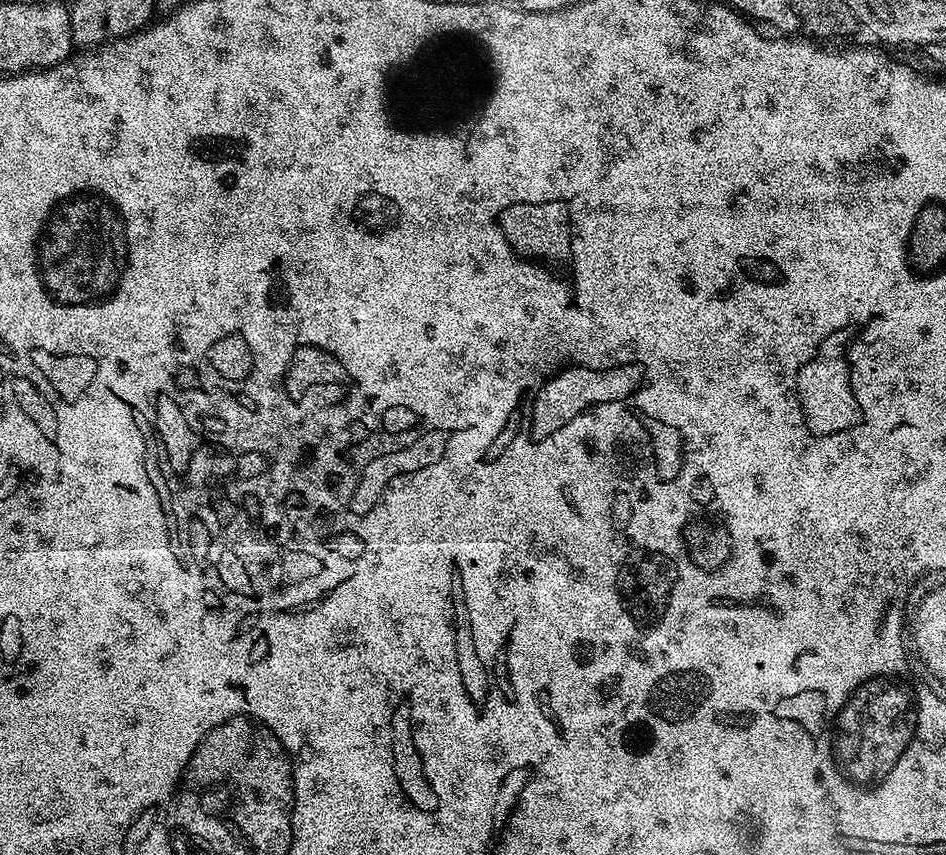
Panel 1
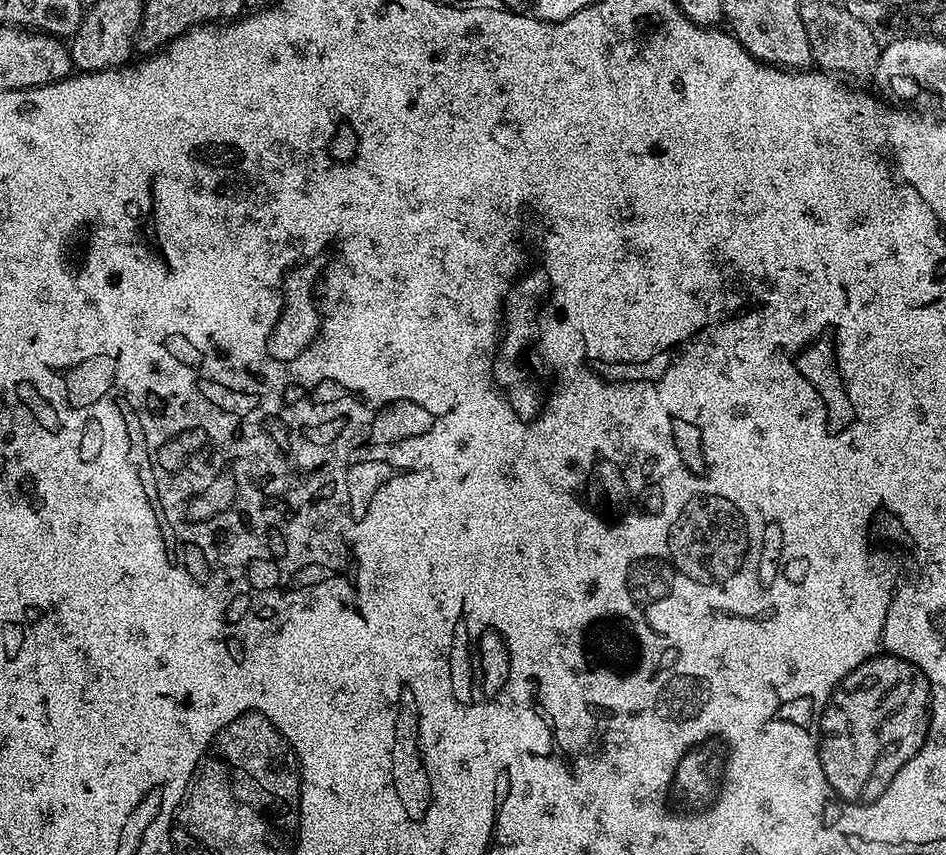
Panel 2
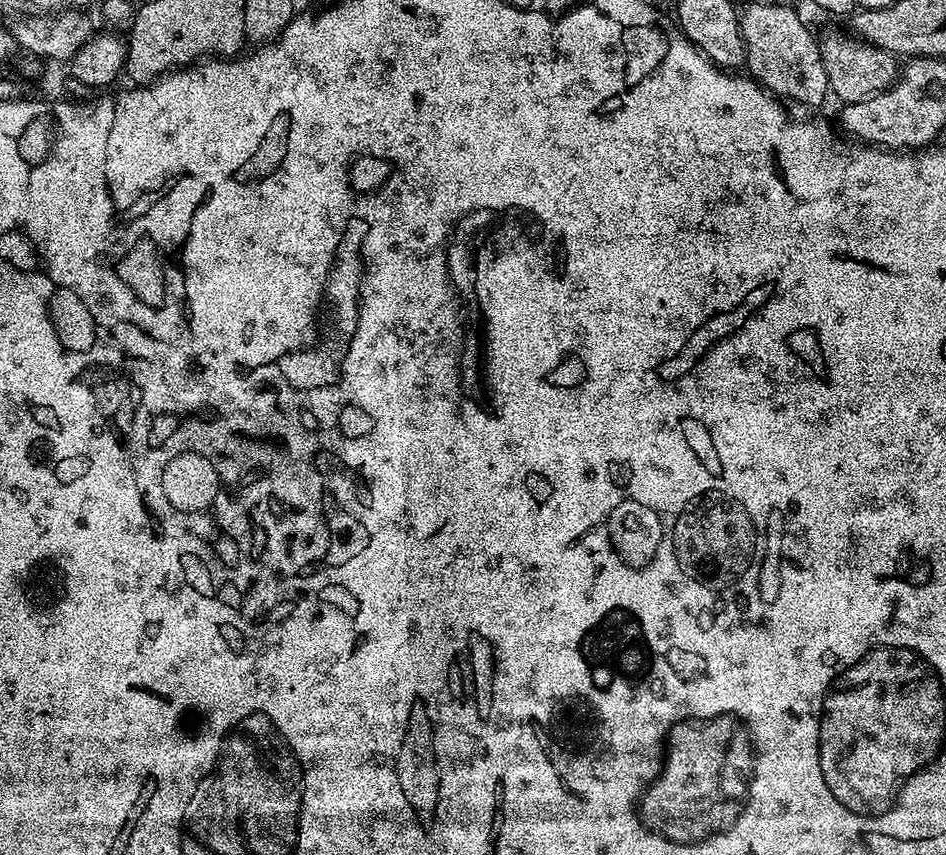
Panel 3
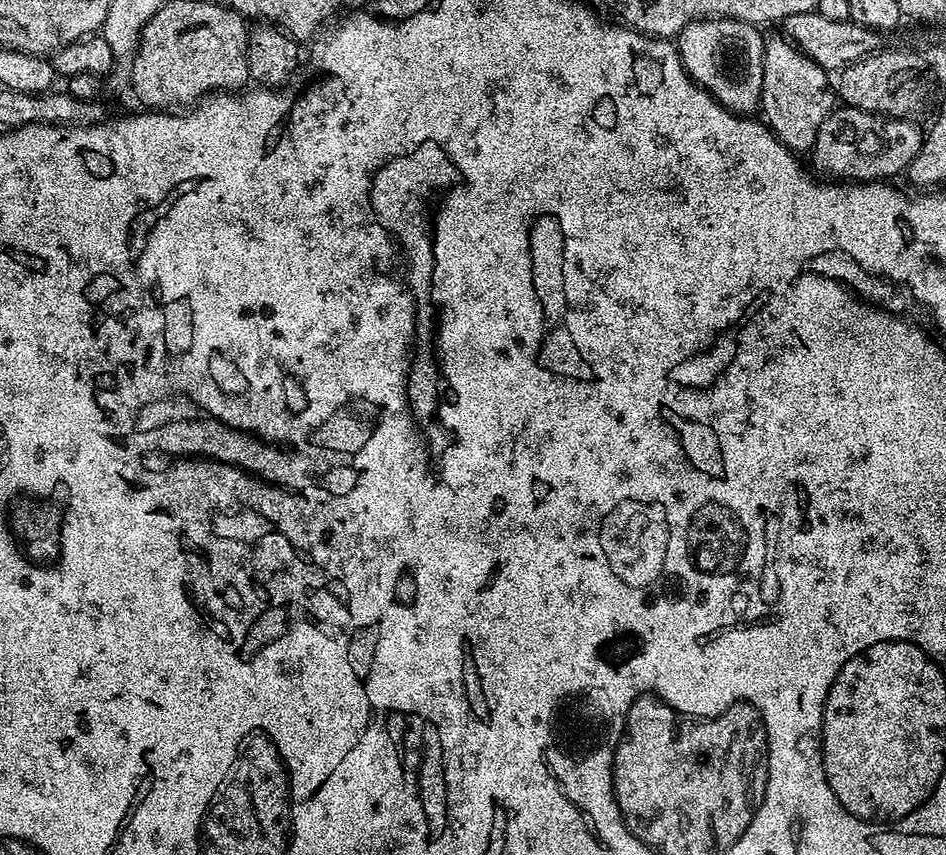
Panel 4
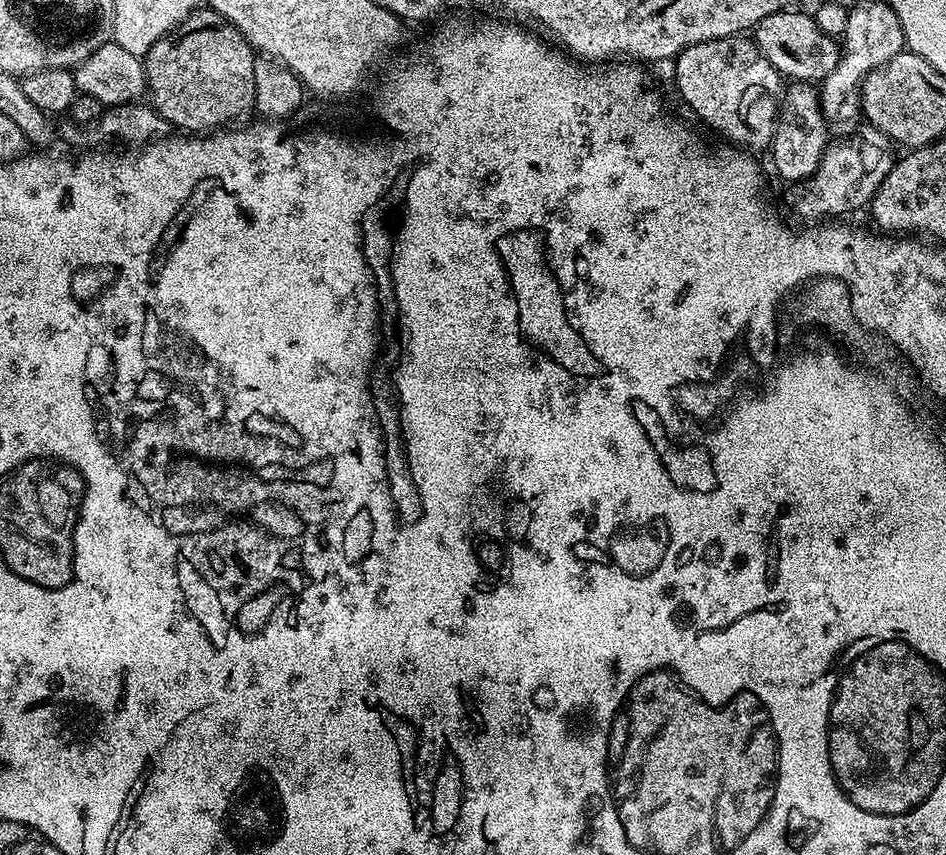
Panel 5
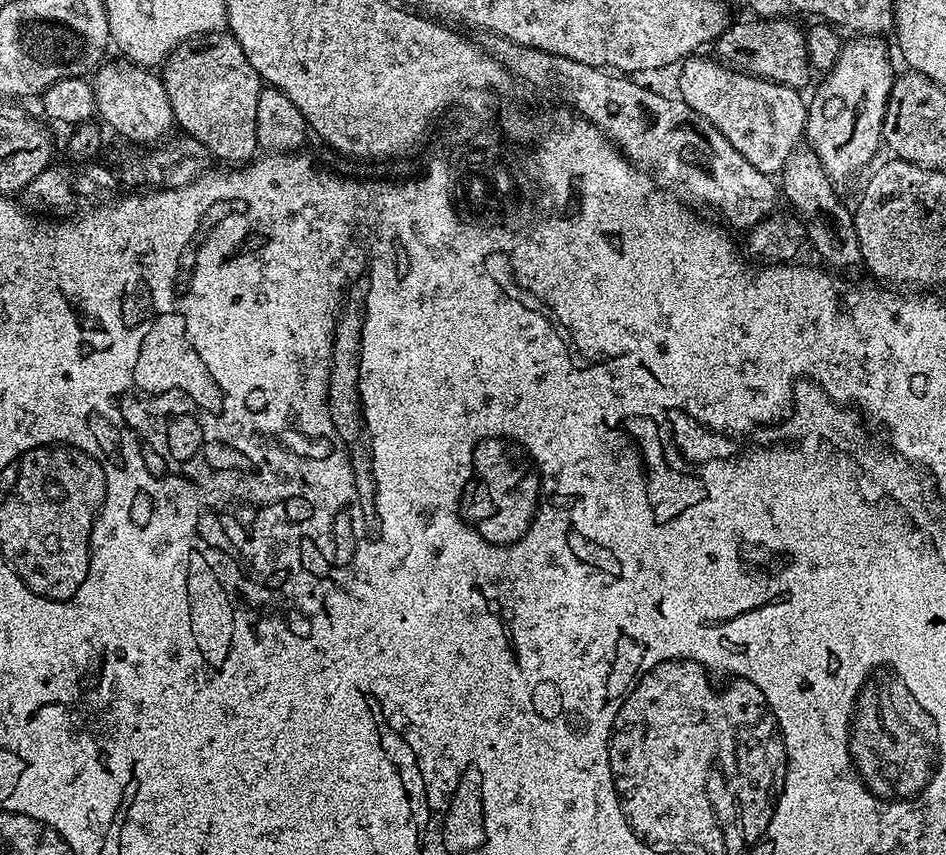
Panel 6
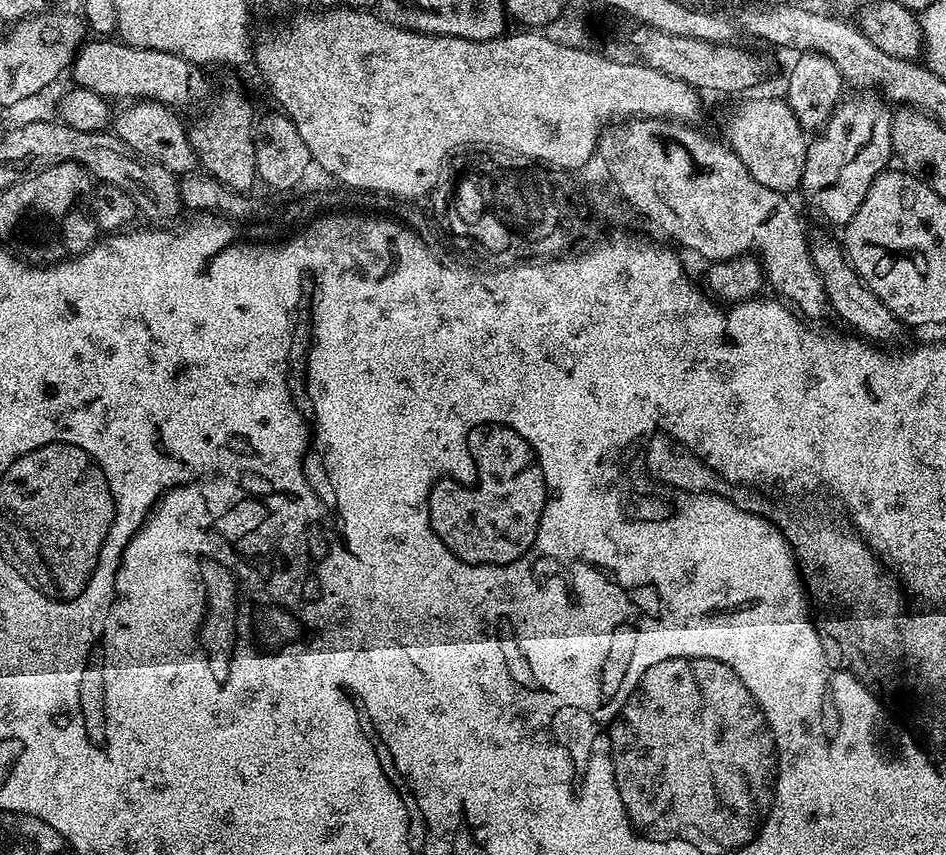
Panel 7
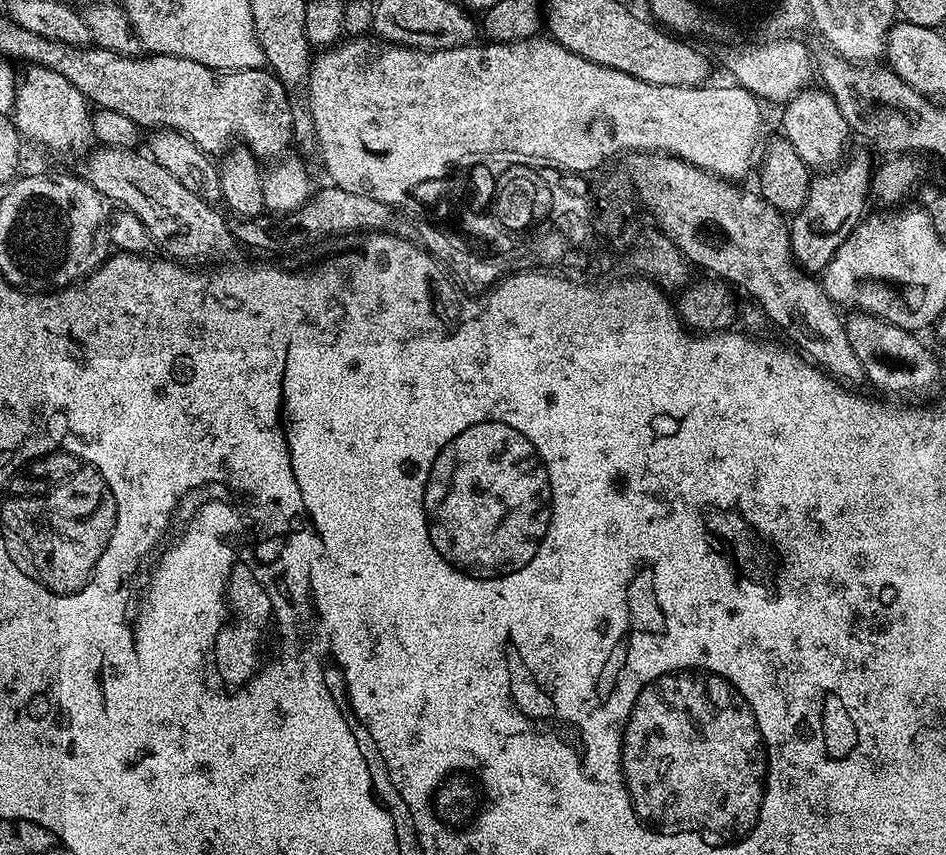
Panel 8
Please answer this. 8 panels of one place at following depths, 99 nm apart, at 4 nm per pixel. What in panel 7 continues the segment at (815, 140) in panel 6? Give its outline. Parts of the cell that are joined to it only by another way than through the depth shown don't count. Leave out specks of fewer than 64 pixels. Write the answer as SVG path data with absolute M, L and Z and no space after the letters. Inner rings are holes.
M876 96L841 99L819 130L817 140L809 143L799 187L804 188L804 196L817 218L828 224L848 224L858 206L862 206L862 198L866 198L866 190L870 190L876 175L889 167L888 159L893 159L893 113L889 105Z

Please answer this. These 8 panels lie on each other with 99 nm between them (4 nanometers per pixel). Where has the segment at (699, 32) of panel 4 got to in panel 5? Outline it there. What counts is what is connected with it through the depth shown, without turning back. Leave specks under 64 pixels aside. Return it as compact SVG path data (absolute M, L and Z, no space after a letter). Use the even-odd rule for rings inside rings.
M747 35L727 36L710 42L698 42L682 50L674 58L676 64L676 88L680 96L696 111L700 120L705 120L716 132L725 136L725 141L744 150L767 149L774 138L774 130L780 115L780 101L786 91L785 81L774 66L758 50L755 39Z

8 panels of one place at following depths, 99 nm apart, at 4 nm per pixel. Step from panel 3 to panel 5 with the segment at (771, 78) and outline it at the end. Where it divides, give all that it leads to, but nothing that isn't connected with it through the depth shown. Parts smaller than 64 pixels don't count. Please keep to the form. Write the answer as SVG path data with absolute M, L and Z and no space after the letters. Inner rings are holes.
M792 82L787 85L786 91L780 101L780 115L774 130L774 138L770 145L772 152L772 164L776 167L778 175L784 182L806 181L818 170L822 162L824 151L830 143L830 128L824 122L824 115L820 109L820 93L811 83Z

